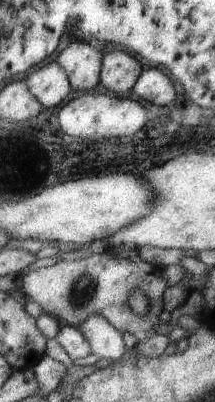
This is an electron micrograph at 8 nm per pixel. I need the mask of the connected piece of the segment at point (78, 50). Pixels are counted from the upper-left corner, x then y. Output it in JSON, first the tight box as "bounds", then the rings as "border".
{"bounds":[56,41,102,91],"border":[[[74,41],[58,55],[56,63],[67,72],[72,89],[88,91],[99,84],[102,55],[84,41]]]}

